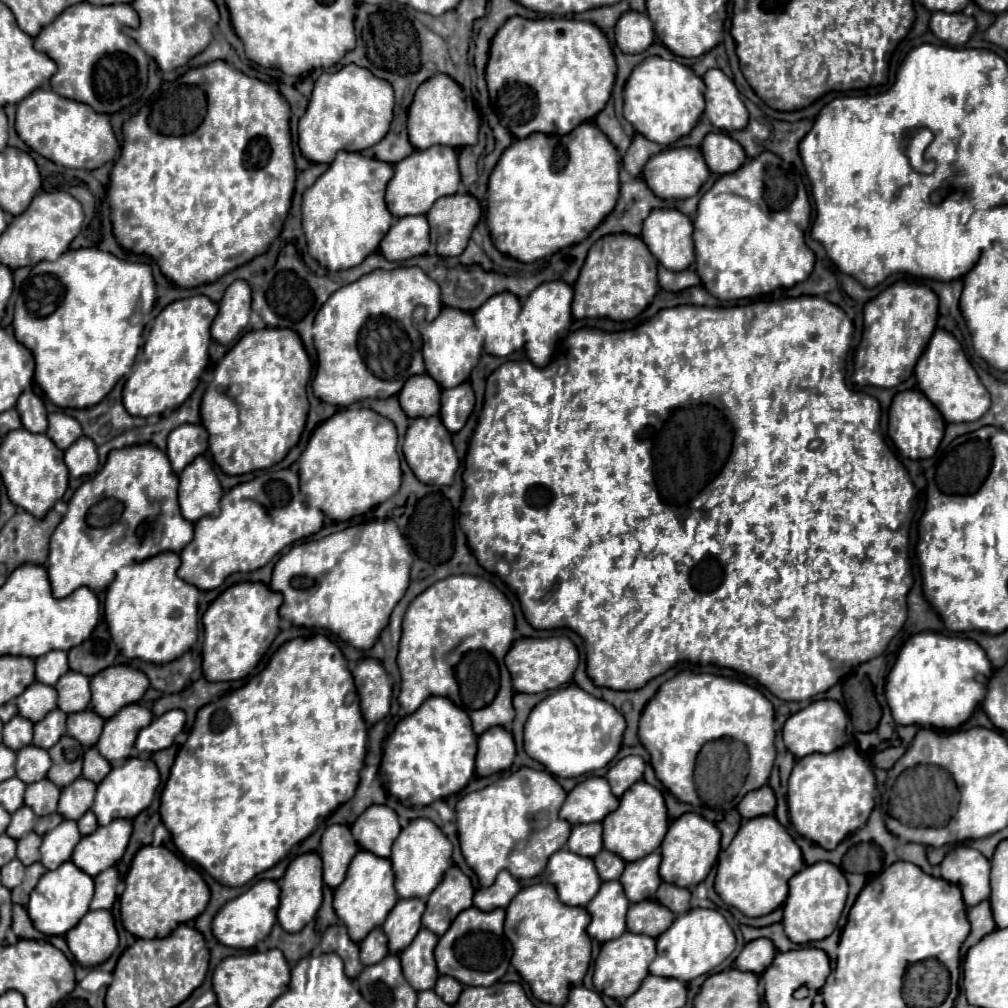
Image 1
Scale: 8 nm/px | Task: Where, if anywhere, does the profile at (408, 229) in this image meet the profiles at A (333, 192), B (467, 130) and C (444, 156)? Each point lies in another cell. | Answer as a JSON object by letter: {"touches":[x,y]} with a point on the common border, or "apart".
{"A":{"touches":[384,234]},"B":"apart","C":{"touches":[409,215]}}

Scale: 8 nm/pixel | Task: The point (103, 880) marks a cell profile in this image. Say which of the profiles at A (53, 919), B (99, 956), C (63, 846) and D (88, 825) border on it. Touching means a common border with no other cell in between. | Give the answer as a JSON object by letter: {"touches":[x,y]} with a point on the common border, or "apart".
{"A":{"touches":[93,893]},"B":{"touches":[100,909]},"C":"apart","D":"apart"}

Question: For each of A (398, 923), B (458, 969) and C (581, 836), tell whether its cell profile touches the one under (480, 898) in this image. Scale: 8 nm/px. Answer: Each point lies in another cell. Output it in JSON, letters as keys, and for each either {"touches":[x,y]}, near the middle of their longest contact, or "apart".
{"A":"apart","B":{"touches":[487,911]},"C":"apart"}

